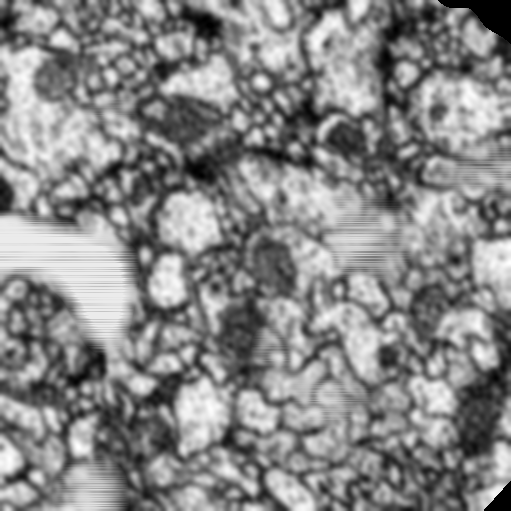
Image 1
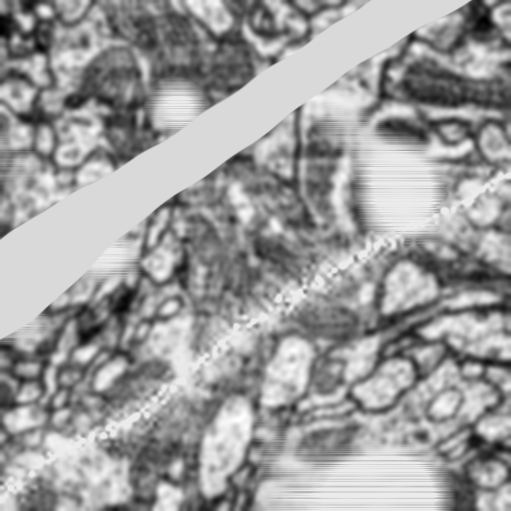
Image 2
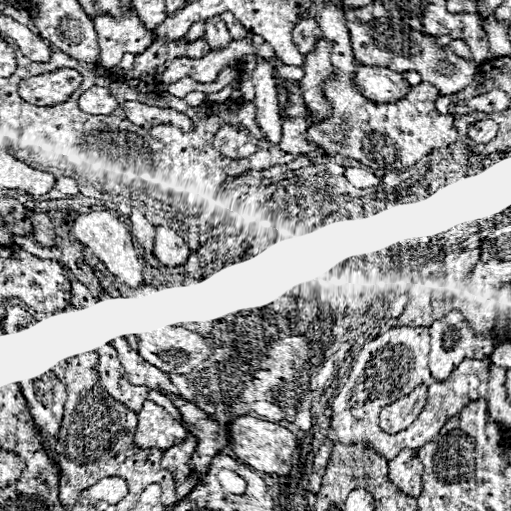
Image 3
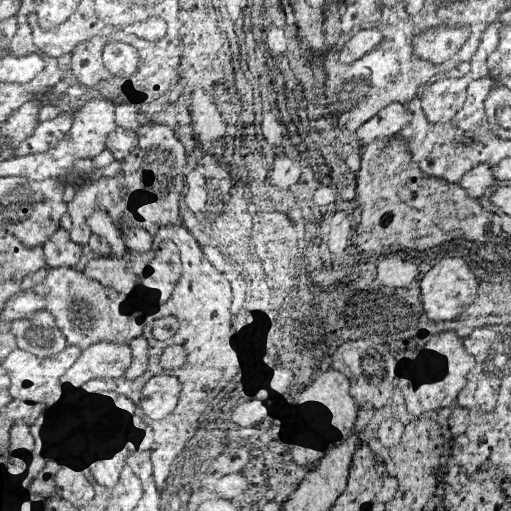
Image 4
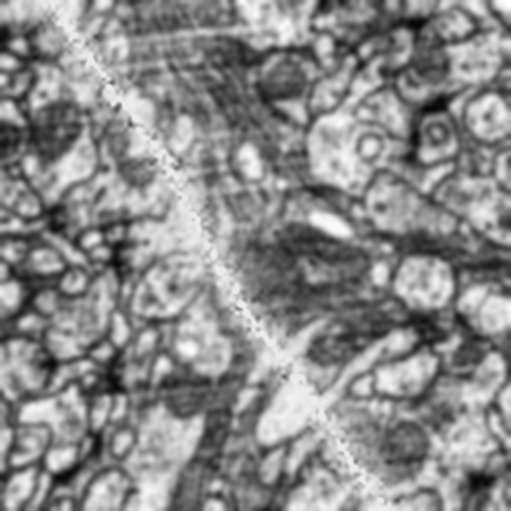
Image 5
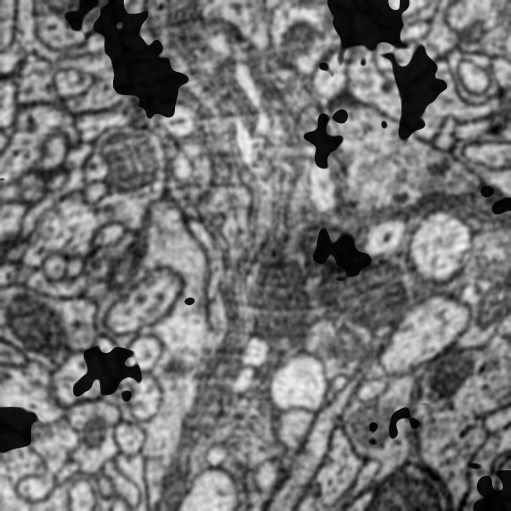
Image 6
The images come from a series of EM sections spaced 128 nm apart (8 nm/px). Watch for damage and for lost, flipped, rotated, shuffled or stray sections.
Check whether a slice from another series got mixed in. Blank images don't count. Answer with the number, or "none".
1

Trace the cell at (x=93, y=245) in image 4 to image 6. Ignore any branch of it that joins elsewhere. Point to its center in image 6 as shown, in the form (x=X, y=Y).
(x=56, y=269)

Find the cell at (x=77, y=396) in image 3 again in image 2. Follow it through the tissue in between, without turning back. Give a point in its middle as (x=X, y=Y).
(x=400, y=431)

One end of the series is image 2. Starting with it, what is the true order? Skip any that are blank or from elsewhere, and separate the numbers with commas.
2, 3, 5, 6, 4

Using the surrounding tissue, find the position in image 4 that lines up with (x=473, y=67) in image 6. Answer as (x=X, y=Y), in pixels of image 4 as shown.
(x=508, y=108)

